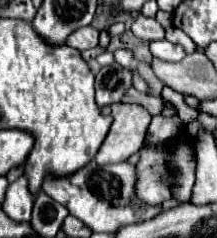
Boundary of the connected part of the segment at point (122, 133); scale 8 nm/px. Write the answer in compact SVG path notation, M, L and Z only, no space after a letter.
M111 104L103 108L103 114L113 116L113 124L95 160L99 164L125 162L141 150L151 114L139 104Z

